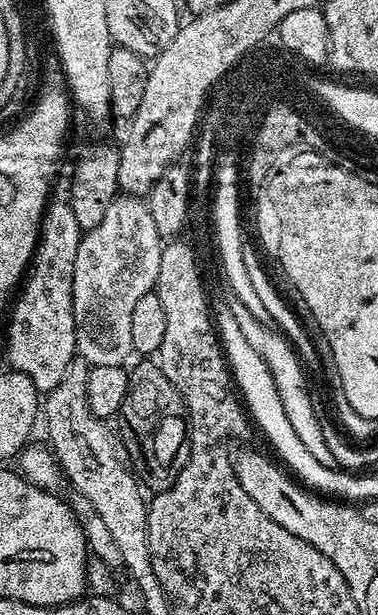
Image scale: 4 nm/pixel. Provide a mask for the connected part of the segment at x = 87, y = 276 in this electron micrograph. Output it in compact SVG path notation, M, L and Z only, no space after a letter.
M117 195L105 207L105 219L97 223L97 227L86 230L79 238L77 247L77 263L73 263L73 319L75 320L75 348L78 356L87 362L89 366L100 365L101 367L113 367L114 365L123 365L127 356L132 356L133 343L132 320L133 306L137 304L137 299L141 295L152 292L156 288L155 280L157 271L161 267L161 255L163 254L164 238L159 236L157 223L153 223L153 215L149 215L146 200L133 197L130 195Z

